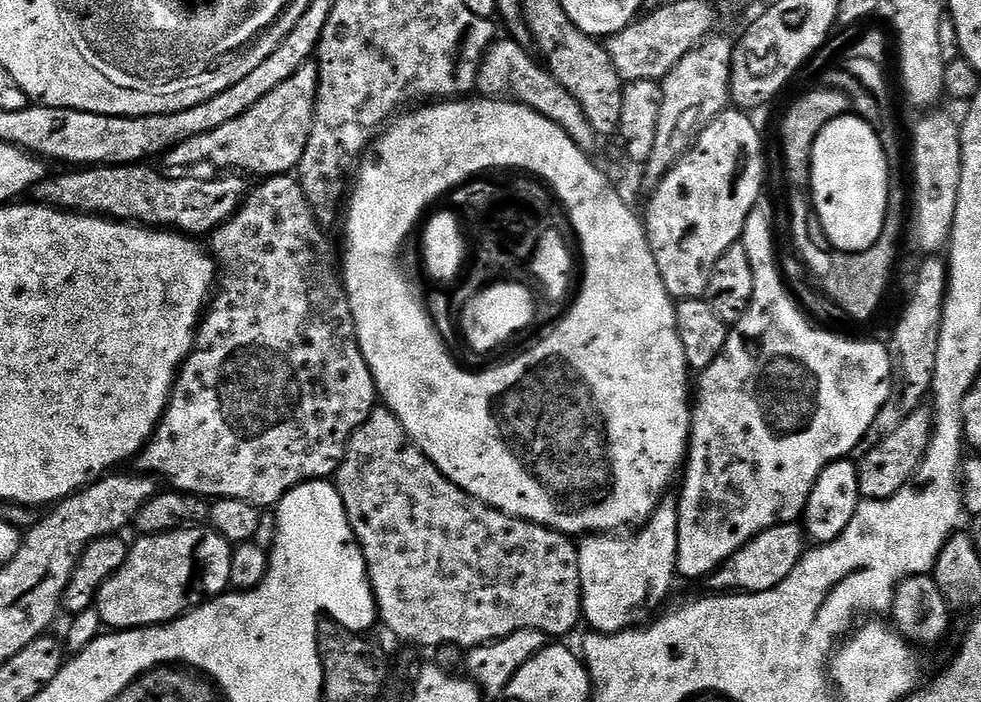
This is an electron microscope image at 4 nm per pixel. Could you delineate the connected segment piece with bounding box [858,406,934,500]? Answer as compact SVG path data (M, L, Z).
M921 406L910 414L910 418L906 418L906 422L902 422L902 426L898 426L898 430L894 430L894 434L882 438L882 442L878 442L870 454L859 457L858 486L864 500L888 500L911 482L932 441L933 417L931 407Z

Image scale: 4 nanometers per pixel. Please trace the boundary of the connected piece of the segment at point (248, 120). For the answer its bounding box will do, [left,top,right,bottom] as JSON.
[166,62,320,178]

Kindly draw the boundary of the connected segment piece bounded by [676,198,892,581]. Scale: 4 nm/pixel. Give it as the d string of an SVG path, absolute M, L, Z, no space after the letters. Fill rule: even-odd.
M761 198L750 210L746 218L746 226L742 242L746 246L746 254L750 254L750 266L754 266L754 298L742 314L742 318L728 333L728 341L724 352L710 365L699 373L700 389L694 392L694 407L692 409L692 435L688 446L686 467L683 469L684 485L680 488L678 499L678 558L676 570L681 577L688 580L703 581L716 569L720 568L740 548L746 546L763 531L777 527L779 524L791 524L801 519L806 502L812 493L812 483L822 474L827 464L845 459L855 453L858 442L870 430L878 410L886 402L892 392L892 356L882 343L871 344L868 340L847 340L844 336L835 336L824 328L815 328L804 317L804 312L792 301L784 280L780 277L780 268L776 265L776 244L772 241L772 204L768 198Z

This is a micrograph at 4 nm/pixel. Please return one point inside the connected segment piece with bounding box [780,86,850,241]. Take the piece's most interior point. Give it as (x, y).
(810, 114)

